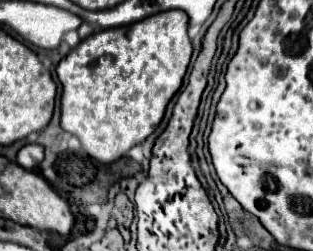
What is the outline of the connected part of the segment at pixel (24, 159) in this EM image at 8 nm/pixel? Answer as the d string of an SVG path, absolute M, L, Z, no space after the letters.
M26 144L24 148L20 148L18 158L16 158L16 162L26 170L38 168L42 160L44 160L44 148L40 144Z

